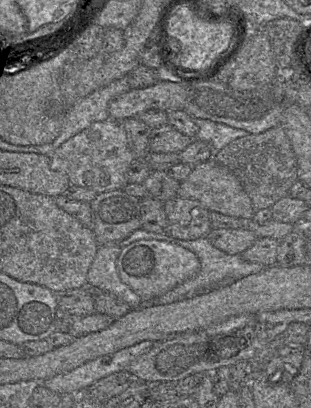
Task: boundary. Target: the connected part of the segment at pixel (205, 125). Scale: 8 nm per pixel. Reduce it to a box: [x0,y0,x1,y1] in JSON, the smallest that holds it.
[195,119,250,159]

